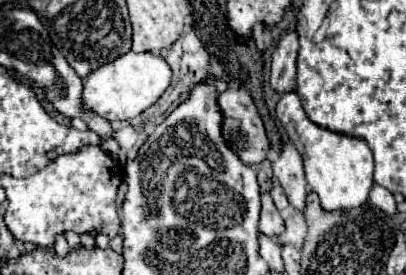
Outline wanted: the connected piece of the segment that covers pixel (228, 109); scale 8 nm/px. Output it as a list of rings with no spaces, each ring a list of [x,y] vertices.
[[[243,87],[241,89],[227,89],[217,95],[217,103],[219,103],[219,111],[223,115],[221,131],[223,131],[223,139],[225,139],[227,147],[231,147],[231,151],[235,151],[245,165],[261,163],[267,157],[269,141],[267,141],[263,121],[257,113],[257,107],[253,105],[251,95]]]

